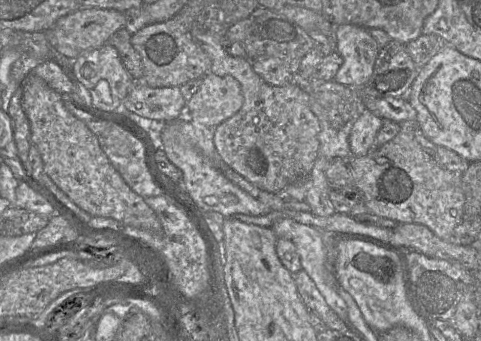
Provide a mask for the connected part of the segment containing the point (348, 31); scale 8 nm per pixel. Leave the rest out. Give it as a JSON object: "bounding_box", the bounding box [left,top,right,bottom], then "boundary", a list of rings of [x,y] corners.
{"bounding_box":[333,24,380,89],"boundary":[[[352,24],[337,26],[336,38],[336,52],[342,57],[343,63],[333,80],[345,86],[360,89],[373,73],[380,48],[375,39],[370,35],[368,29]]]}

